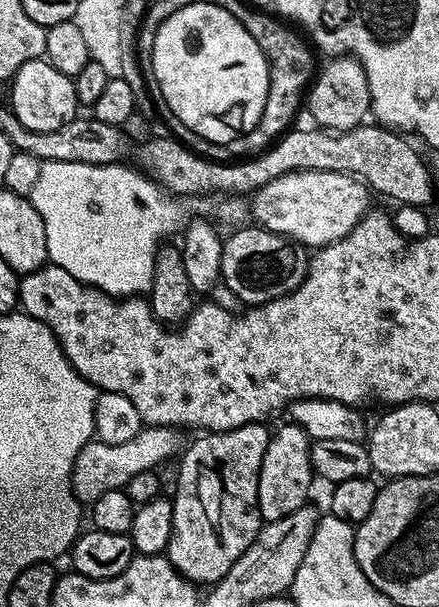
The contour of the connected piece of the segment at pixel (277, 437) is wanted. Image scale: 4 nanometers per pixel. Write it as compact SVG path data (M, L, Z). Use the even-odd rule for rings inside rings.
M284 423L272 430L269 446L263 455L263 467L259 471L259 511L262 522L283 519L310 500L309 488L315 482L313 465L309 461L311 438L298 425Z

